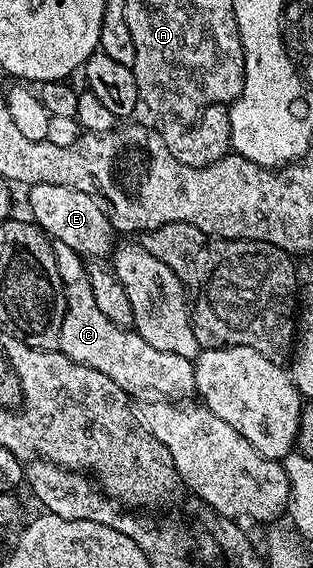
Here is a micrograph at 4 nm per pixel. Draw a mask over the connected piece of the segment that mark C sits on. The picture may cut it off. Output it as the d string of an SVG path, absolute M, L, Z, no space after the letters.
M60 242L53 244L56 265L60 269L62 291L66 295L66 312L60 325L57 350L65 353L72 361L100 369L104 377L112 377L128 393L155 391L155 396L166 401L186 401L195 394L194 364L176 353L164 353L164 349L152 349L137 331L118 327L96 306L92 297L92 285L86 272L87 266L77 251L68 249Z

